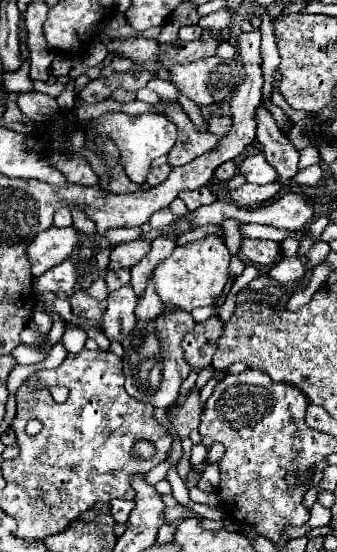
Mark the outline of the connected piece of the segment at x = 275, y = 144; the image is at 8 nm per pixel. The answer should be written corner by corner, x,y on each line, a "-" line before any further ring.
262,105
256,107
256,139
262,145
262,151
270,165
276,167
280,179
290,179
296,175
298,151
294,145
280,133
274,117

